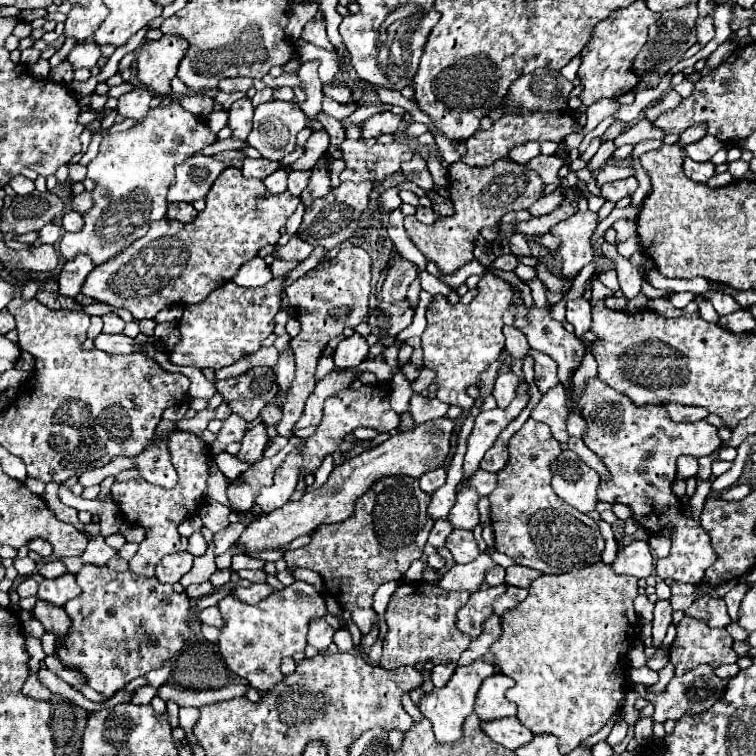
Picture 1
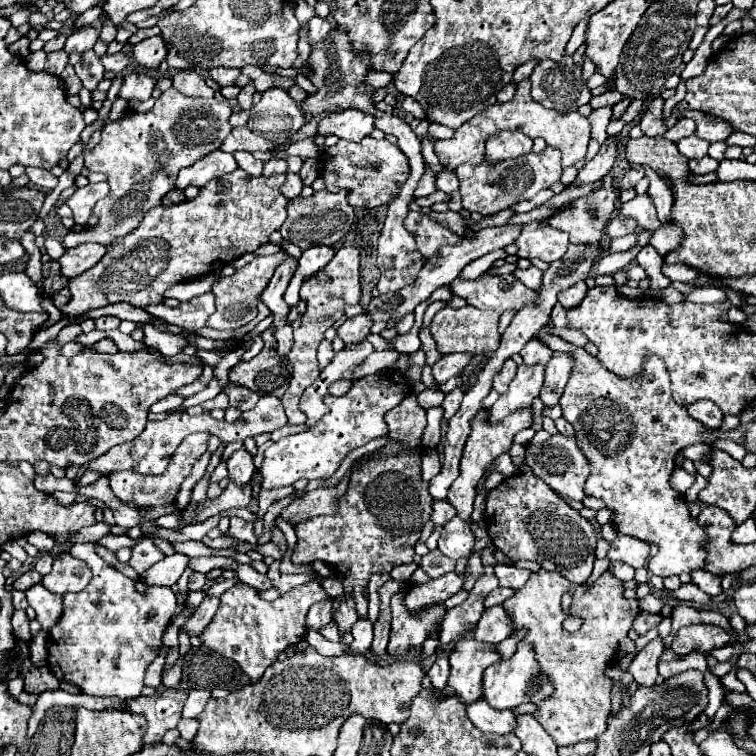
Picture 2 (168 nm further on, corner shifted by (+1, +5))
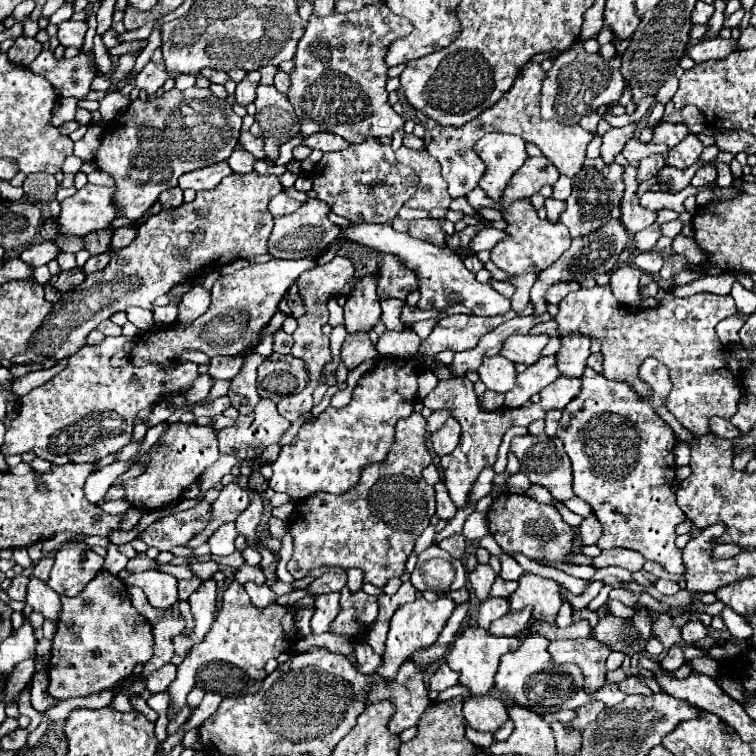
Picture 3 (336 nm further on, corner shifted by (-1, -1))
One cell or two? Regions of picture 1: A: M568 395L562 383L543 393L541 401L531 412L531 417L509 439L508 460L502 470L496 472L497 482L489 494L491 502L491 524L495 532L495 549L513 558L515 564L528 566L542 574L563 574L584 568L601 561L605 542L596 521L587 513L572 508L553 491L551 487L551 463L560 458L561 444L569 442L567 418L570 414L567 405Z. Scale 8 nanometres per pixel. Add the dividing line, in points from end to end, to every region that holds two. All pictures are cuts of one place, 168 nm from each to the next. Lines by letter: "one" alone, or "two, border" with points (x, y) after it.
A: two, border (531, 416), (536, 421), (543, 422), (549, 428), (551, 435), (560, 444)

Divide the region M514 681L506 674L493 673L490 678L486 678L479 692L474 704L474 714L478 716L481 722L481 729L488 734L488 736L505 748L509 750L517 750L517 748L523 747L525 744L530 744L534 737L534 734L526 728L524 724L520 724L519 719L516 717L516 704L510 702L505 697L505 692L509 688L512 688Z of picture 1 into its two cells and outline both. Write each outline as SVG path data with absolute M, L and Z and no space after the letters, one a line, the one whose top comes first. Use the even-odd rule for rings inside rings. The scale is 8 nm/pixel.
M502 673L485 679L474 704L474 714L481 723L516 716L516 704L505 697L506 690L513 685L511 677Z
M516 716L481 723L481 729L484 730L496 744L513 751L523 747L525 744L530 744L534 737L531 730L526 728L524 724L520 724Z

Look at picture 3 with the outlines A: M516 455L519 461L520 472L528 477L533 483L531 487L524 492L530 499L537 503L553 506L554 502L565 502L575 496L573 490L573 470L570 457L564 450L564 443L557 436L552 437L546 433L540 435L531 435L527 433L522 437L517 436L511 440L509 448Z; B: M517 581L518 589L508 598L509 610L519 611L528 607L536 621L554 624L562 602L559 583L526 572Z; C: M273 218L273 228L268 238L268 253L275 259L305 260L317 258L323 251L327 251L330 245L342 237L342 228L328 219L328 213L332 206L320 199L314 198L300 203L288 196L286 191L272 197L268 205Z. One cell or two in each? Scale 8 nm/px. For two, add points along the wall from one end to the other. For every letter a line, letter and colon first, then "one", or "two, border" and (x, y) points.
A: two, border (533, 484), (543, 485), (555, 500)
B: one
C: two, border (303, 204), (296, 210), (273, 218)

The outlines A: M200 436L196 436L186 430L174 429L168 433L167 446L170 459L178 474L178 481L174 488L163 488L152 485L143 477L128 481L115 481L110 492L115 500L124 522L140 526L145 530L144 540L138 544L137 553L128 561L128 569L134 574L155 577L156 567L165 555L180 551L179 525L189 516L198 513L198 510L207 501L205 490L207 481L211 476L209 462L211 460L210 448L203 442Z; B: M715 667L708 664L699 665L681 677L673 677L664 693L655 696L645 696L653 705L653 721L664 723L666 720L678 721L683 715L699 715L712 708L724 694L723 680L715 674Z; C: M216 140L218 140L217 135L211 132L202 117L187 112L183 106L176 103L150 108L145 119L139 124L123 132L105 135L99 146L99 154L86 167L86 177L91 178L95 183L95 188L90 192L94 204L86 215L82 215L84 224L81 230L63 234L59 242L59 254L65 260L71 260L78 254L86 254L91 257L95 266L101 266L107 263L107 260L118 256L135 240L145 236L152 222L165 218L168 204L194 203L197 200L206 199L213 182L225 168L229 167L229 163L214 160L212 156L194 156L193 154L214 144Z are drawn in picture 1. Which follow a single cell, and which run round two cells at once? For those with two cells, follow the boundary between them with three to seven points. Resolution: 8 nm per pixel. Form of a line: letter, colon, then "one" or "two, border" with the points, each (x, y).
A: one
B: one
C: two, border (192, 155), (173, 169), (173, 180), (165, 197), (168, 203)

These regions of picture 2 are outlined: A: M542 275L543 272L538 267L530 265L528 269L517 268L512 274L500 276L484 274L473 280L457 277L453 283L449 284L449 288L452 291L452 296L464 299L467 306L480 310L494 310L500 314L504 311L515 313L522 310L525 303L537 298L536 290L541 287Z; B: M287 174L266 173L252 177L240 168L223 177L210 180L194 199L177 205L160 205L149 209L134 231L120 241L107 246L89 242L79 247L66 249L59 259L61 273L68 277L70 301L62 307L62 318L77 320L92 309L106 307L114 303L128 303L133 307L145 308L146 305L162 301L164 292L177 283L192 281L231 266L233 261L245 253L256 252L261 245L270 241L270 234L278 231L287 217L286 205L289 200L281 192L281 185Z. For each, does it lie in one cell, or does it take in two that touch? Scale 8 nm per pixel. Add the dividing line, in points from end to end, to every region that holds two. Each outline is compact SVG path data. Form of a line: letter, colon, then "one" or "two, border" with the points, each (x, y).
A: two, border (511, 275), (523, 283), (535, 290)
B: two, border (109, 246), (95, 264), (68, 279)

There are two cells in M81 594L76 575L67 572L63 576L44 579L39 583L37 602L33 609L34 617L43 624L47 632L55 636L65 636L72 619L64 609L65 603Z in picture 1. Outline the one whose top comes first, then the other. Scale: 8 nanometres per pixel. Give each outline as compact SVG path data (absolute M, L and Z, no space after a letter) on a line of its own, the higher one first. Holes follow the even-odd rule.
M68 571L63 576L42 580L36 597L54 606L64 607L65 603L77 598L79 594L81 594L81 588L76 582L76 575Z
M41 599L37 600L32 613L47 632L52 632L57 637L65 636L72 624L72 619L64 607L54 606Z

